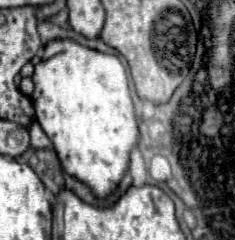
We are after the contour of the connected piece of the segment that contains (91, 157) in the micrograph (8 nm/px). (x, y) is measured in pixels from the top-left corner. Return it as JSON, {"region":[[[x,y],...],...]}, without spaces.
{"region":[[[54,39],[44,45],[42,61],[34,65],[32,81],[34,81],[32,105],[36,117],[46,135],[50,137],[64,171],[90,185],[96,197],[106,197],[108,193],[112,193],[128,167],[130,151],[136,147],[140,137],[128,89],[128,77],[122,61],[112,53],[100,53],[72,39]]]}

